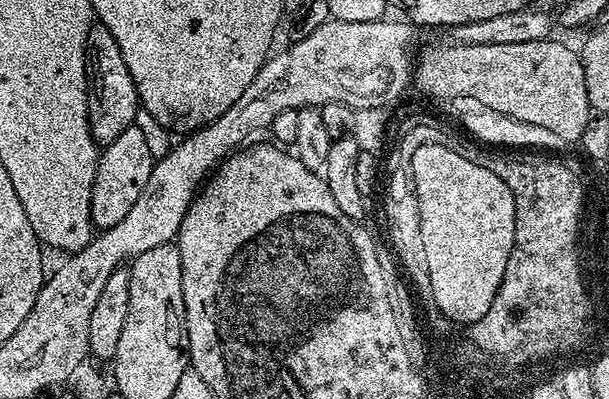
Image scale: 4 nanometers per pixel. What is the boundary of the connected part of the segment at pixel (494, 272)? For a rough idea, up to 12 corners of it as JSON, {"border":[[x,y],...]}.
{"border":[[440,143],[414,152],[426,284],[485,316],[514,244],[510,188]]}

